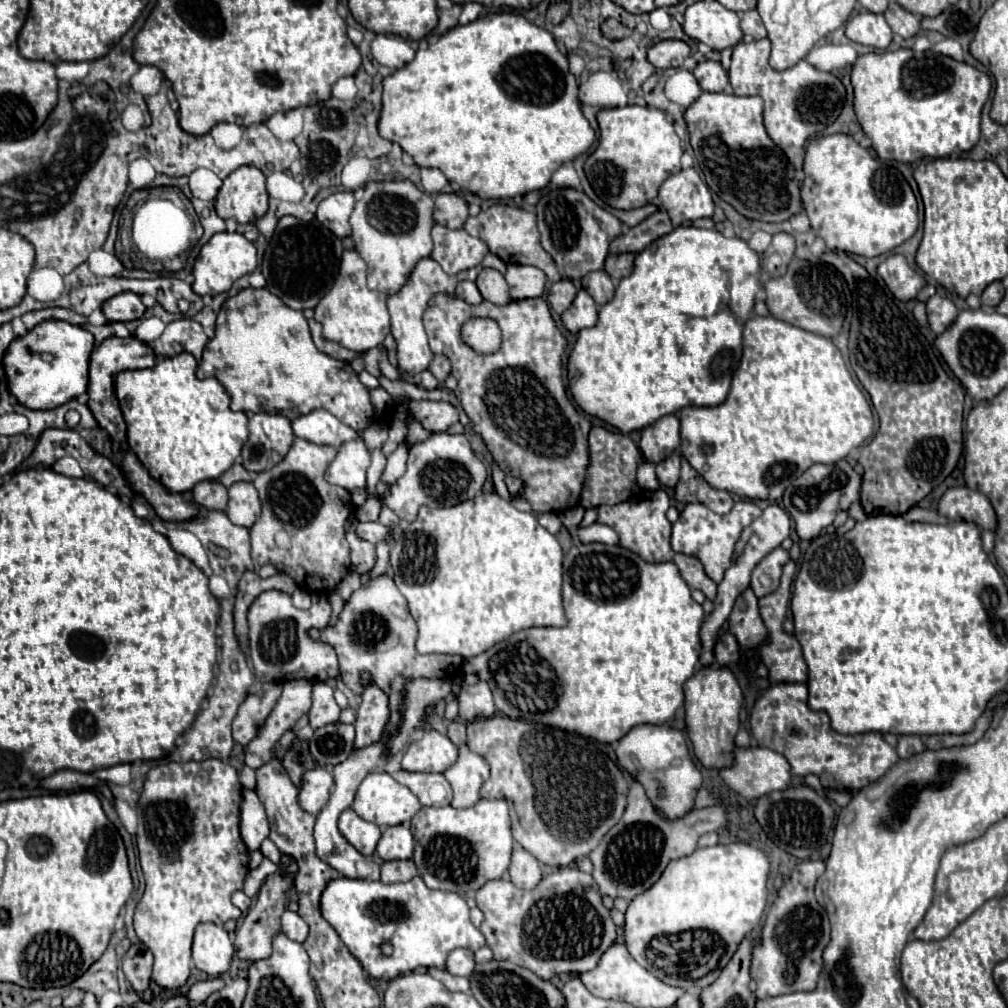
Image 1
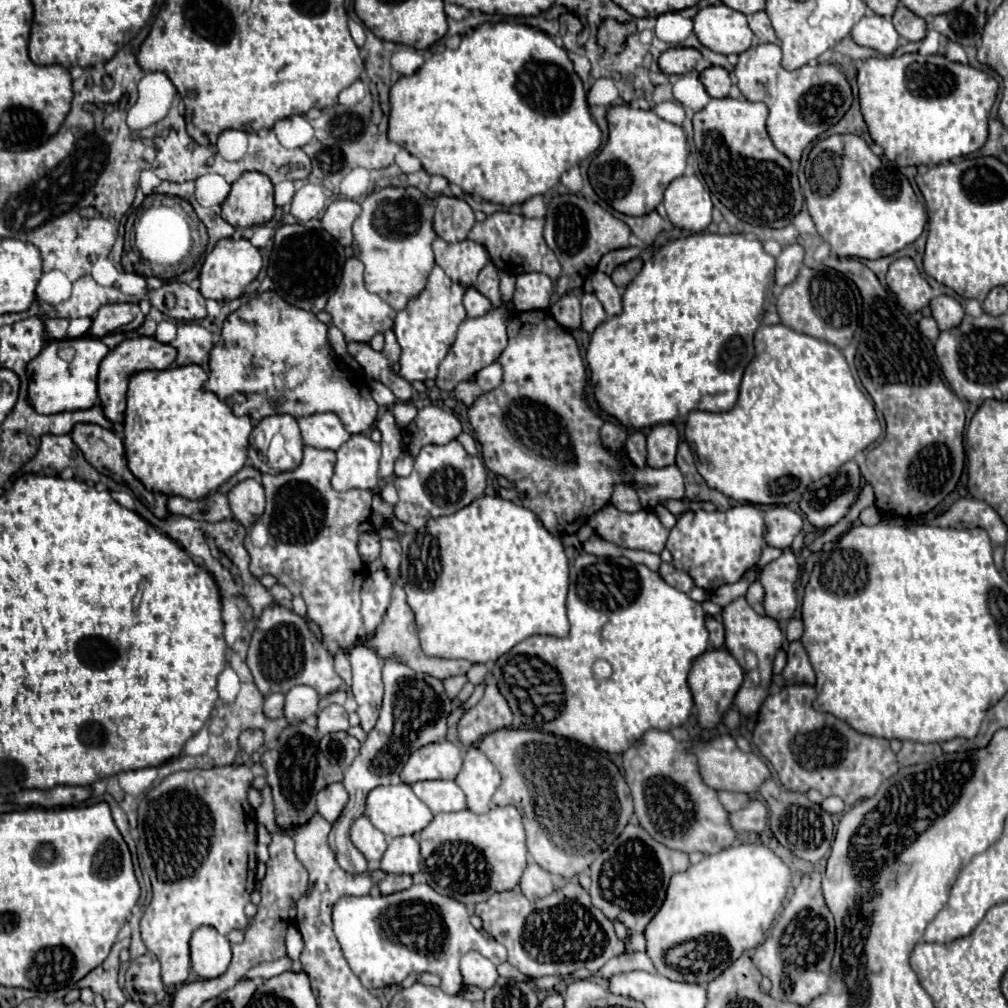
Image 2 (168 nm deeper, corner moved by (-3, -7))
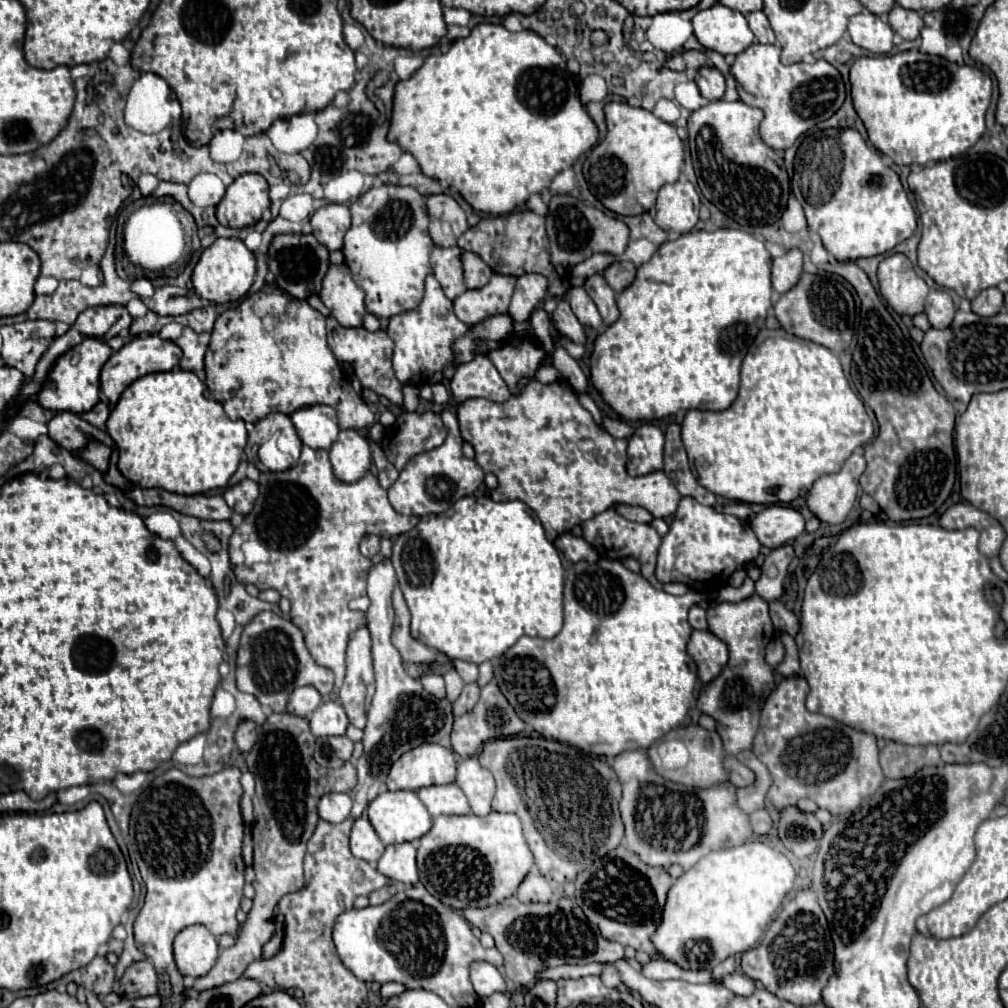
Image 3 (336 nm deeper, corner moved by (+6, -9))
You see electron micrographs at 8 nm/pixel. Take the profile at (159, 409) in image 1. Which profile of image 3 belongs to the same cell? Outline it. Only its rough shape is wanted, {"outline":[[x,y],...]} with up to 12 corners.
{"outline":[[135,379],[107,419],[135,487],[225,487],[247,429],[205,383]]}

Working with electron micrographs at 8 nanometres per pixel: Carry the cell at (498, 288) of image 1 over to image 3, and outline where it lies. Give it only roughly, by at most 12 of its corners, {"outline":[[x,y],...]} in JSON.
{"outline":[[475,253],[463,255],[467,289],[481,289],[493,271]]}

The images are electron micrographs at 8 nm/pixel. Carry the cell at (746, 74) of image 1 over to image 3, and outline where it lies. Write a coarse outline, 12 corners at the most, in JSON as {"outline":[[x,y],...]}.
{"outline":[[753,43],[731,65],[743,103],[775,151],[845,101],[825,59],[783,65]]}

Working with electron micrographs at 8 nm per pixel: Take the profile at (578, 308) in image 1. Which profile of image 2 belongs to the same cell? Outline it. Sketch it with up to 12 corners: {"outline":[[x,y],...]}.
{"outline":[[594,293],[582,297],[582,329],[592,333],[606,321]]}

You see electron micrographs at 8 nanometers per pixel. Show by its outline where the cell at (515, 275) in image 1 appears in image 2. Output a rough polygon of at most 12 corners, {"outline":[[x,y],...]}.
{"outline":[[544,273],[516,277],[514,309],[546,311],[552,279]]}

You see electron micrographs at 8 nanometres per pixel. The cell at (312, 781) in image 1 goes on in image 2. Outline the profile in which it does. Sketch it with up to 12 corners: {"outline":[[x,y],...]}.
{"outline":[[342,783],[316,795],[318,813],[334,823],[348,803]]}

